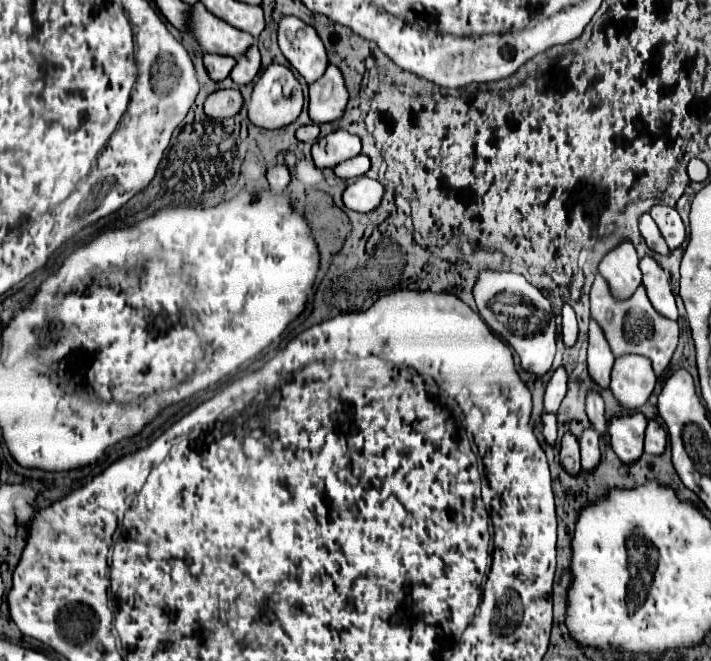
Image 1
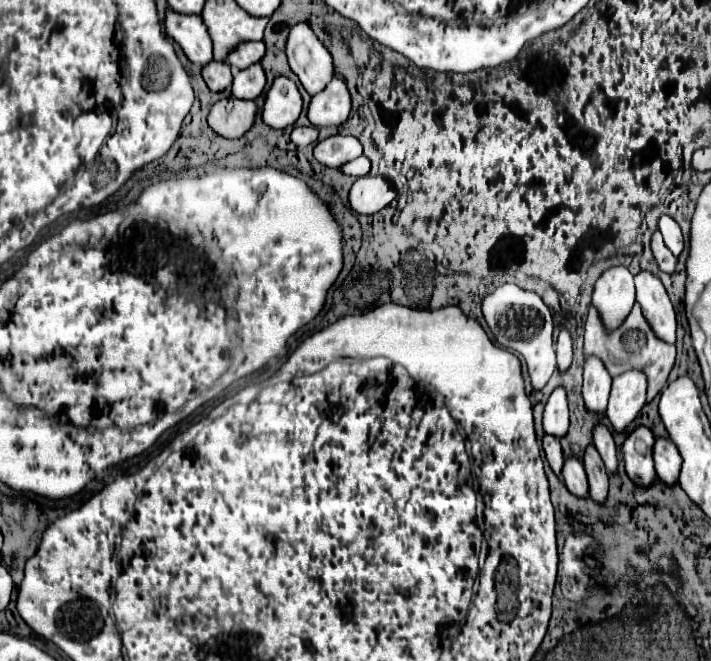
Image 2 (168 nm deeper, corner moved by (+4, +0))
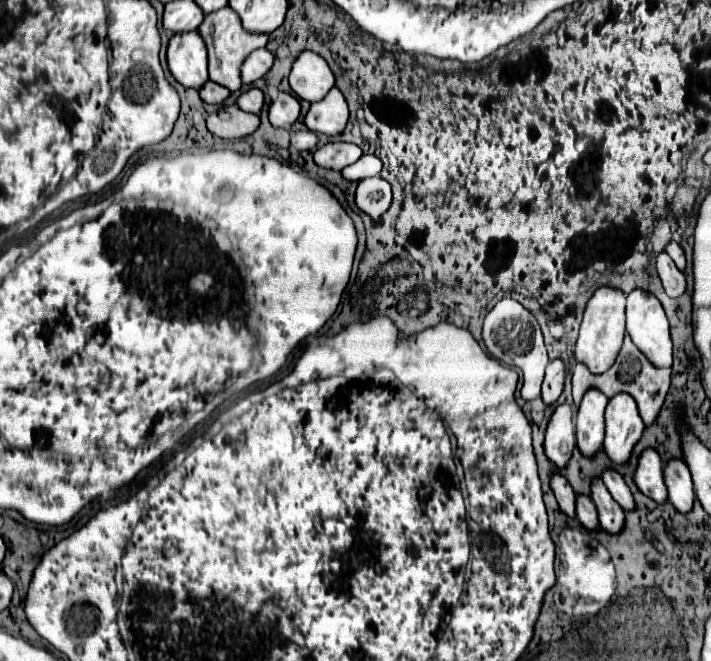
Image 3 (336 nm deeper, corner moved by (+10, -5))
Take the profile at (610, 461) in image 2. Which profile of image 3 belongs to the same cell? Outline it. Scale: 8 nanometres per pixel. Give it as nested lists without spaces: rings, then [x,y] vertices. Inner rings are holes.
[[[604,469],[602,473],[602,481],[606,485],[606,489],[610,491],[610,495],[614,497],[614,501],[622,507],[622,509],[632,509],[634,501],[632,501],[632,493],[628,489],[628,485],[624,483],[622,475],[614,469]]]

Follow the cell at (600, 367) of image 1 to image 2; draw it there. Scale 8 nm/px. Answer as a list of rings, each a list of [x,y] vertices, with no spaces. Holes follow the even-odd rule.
[[[590,356],[584,364],[584,384],[582,384],[582,398],[588,412],[592,414],[606,412],[610,384],[612,384],[612,378],[606,372],[604,364],[598,358]]]

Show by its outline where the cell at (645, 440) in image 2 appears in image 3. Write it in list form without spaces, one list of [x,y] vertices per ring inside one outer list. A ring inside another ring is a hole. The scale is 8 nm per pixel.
[[[644,449],[638,457],[638,465],[634,471],[636,487],[656,503],[666,501],[664,481],[662,481],[662,459],[654,449]]]

